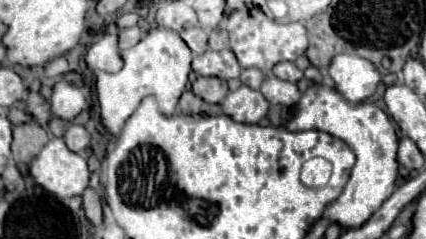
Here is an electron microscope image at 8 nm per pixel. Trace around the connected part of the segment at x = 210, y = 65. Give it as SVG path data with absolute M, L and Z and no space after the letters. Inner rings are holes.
M231 49L221 51L205 51L193 59L193 71L201 77L219 77L219 79L233 79L239 77L241 67L237 57L233 57Z

